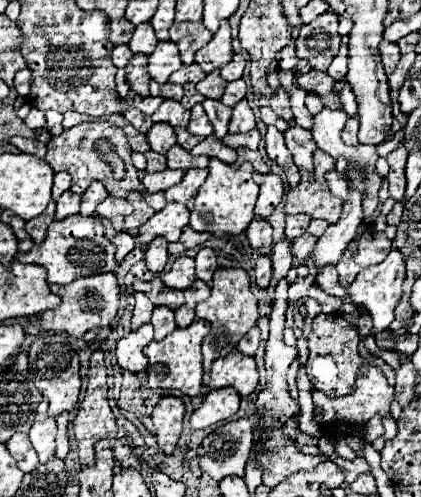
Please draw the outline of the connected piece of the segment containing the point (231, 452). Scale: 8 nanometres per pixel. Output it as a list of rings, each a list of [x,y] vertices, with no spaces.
[[[251,419],[229,421],[213,429],[197,449],[199,467],[209,473],[215,481],[221,481],[229,475],[243,477],[253,445],[251,431]]]

